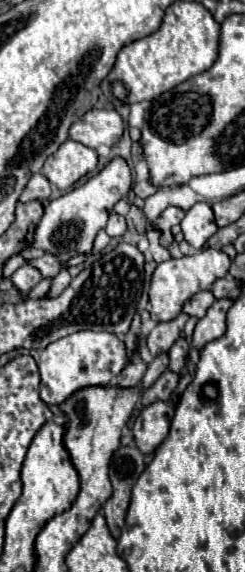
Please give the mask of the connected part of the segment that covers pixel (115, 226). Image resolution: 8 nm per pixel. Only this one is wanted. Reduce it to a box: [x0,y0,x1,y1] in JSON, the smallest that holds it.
[105,213,127,237]

